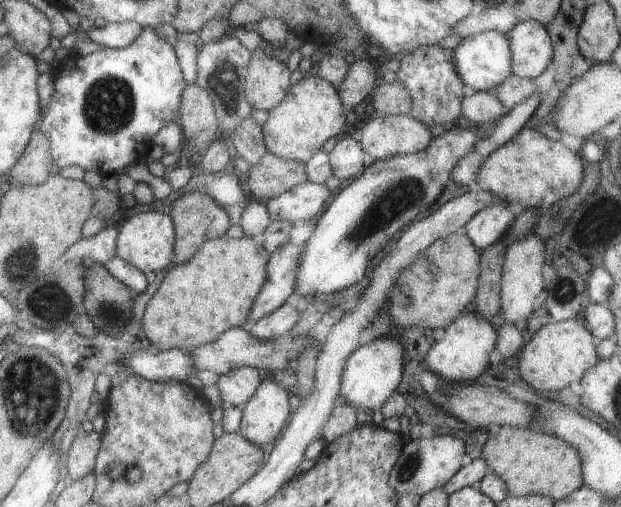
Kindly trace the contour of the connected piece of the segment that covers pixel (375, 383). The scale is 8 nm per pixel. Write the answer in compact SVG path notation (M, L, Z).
M392 337L378 338L372 343L361 344L356 348L345 361L341 375L339 395L344 397L345 403L356 411L368 409L374 412L380 409L390 395L397 391L404 375L402 349L404 347L398 343L398 338Z

